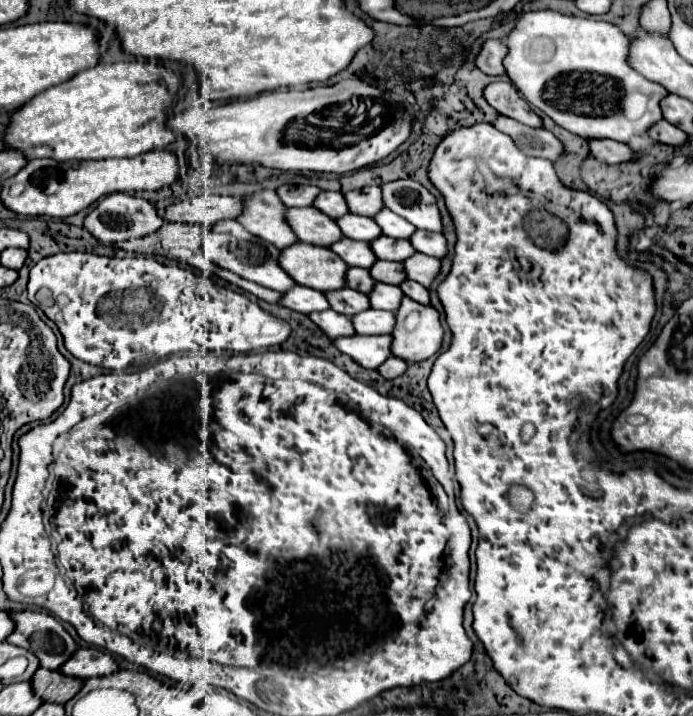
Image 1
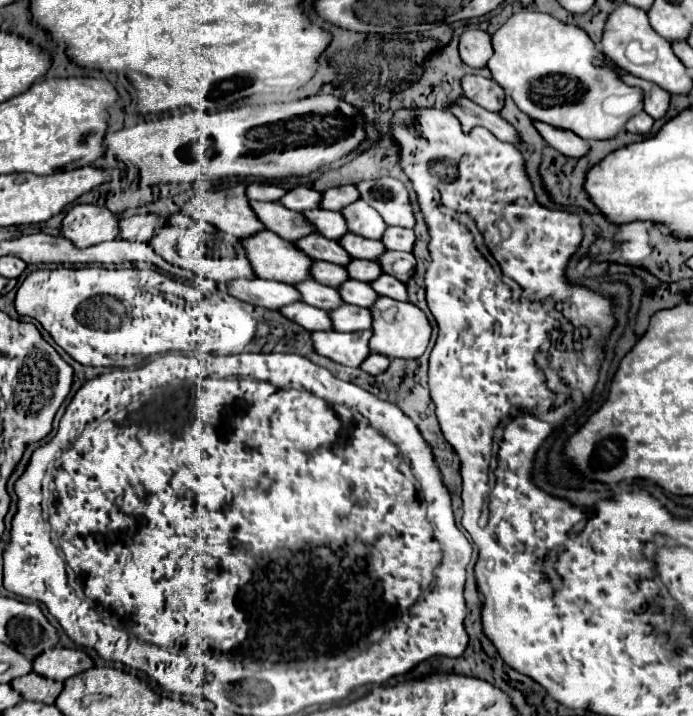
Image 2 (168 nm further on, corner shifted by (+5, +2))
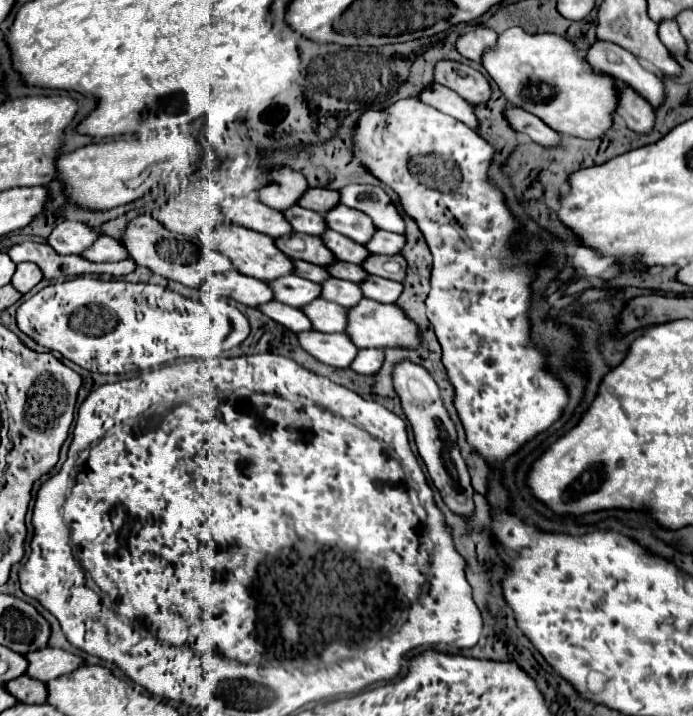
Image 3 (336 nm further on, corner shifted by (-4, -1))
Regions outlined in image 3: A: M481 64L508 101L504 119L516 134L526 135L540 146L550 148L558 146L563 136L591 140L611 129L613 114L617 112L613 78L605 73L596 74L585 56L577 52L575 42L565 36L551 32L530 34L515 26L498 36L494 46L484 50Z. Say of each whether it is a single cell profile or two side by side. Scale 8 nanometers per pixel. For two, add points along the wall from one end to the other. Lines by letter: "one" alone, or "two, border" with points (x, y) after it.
A: two, border (508, 104), (521, 106), (563, 135)

